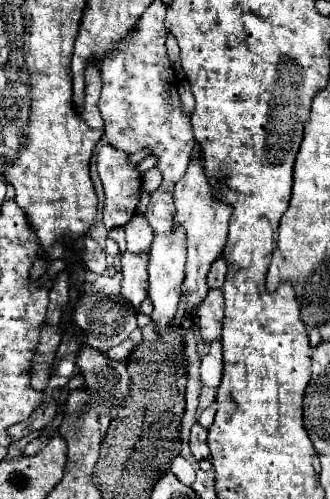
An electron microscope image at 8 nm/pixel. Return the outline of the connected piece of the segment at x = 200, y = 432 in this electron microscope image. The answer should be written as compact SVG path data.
M194 423L192 425L192 429L190 429L190 451L192 451L192 455L200 461L200 459L208 459L210 457L210 449L208 449L208 445L206 445L206 429L204 427L200 427L198 423Z

